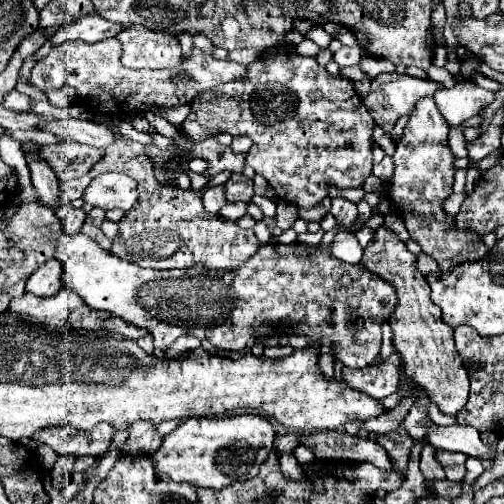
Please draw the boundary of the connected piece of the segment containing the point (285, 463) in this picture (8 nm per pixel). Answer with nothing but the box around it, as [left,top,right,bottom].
[279,454,303,480]

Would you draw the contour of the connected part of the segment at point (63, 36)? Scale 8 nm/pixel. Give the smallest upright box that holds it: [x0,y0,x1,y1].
[48,15,112,45]

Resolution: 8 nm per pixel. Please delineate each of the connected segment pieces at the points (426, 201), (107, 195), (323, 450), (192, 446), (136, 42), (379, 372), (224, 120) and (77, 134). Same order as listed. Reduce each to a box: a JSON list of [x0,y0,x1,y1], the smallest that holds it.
[[388,99,488,271],[82,173,138,209],[300,431,394,471],[152,415,274,487],[116,25,184,69],[342,351,402,399],[180,47,374,209],[42,119,116,149]]

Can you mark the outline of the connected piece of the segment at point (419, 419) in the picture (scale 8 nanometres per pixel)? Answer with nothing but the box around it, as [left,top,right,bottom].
[404,395,430,441]

